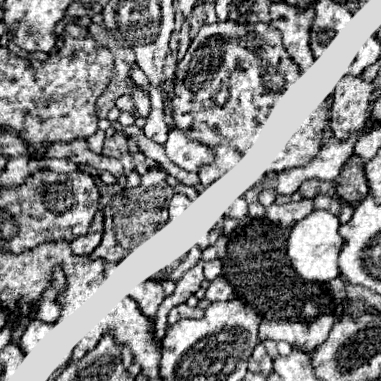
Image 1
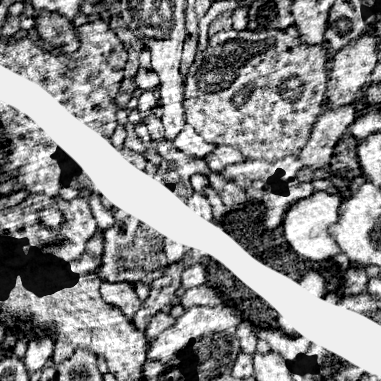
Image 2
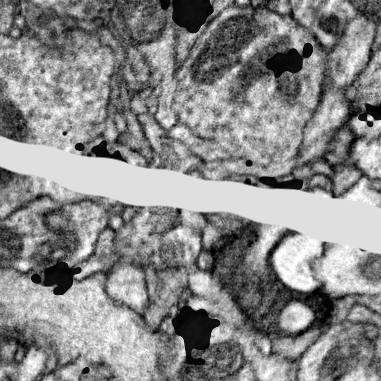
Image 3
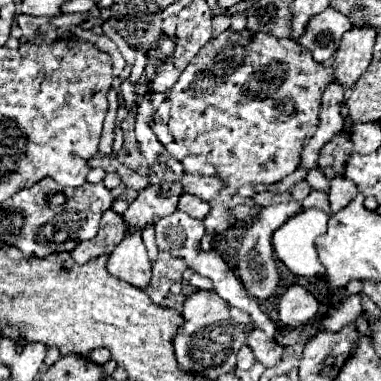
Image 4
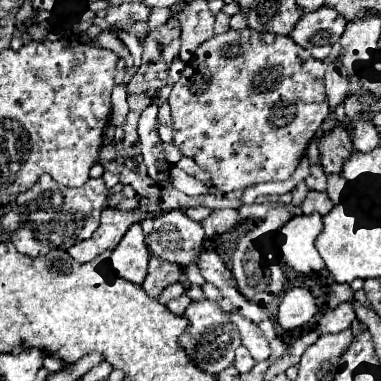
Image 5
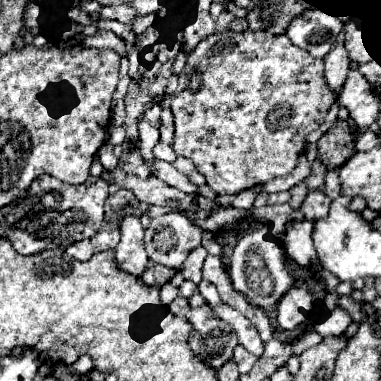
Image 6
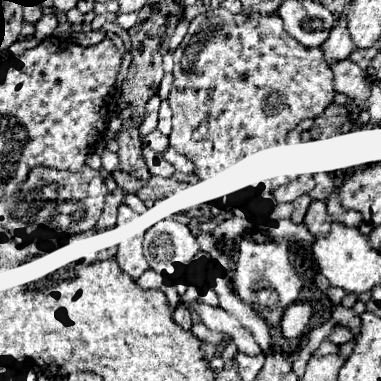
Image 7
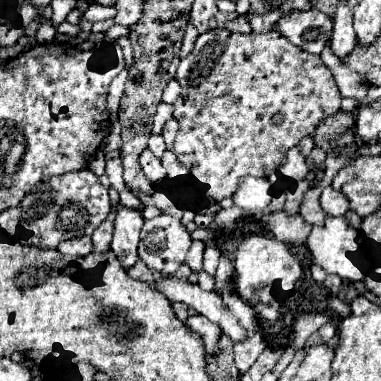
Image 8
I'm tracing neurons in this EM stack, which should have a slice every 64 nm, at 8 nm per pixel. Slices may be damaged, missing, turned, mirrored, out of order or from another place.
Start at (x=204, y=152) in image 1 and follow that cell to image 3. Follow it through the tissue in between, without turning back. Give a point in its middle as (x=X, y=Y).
(x=180, y=132)

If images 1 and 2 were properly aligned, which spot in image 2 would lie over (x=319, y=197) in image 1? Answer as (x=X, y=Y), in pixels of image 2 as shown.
(x=316, y=179)

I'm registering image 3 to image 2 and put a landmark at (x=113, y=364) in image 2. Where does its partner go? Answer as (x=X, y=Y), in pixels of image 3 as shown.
(x=121, y=368)

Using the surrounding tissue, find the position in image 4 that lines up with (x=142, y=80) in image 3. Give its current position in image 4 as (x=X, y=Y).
(x=140, y=91)

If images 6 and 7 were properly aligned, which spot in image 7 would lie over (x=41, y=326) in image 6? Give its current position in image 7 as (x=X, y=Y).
(x=44, y=335)

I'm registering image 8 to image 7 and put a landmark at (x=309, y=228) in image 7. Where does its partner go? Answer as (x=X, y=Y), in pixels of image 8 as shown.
(x=305, y=216)

